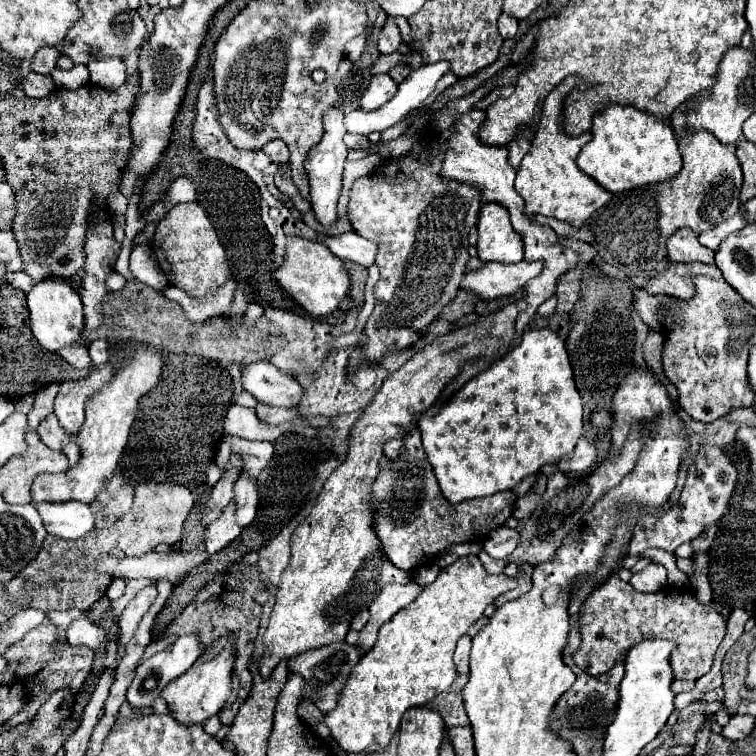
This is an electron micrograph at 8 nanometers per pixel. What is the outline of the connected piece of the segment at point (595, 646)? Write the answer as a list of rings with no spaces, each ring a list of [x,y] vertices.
[[[610,577],[604,585],[600,585],[580,607],[580,619],[578,619],[578,629],[580,629],[580,647],[576,649],[576,653],[572,655],[574,663],[588,669],[588,675],[596,677],[602,673],[608,673],[622,657],[624,653],[628,653],[634,645],[638,645],[640,641],[646,639],[670,639],[676,643],[676,649],[672,651],[670,657],[670,667],[674,673],[674,679],[700,679],[702,675],[706,675],[712,667],[712,659],[714,653],[718,649],[718,645],[722,643],[724,635],[726,635],[726,619],[724,615],[720,615],[714,607],[714,603],[706,603],[702,605],[696,599],[694,589],[690,587],[666,587],[660,589],[658,593],[640,593],[636,591],[630,583],[622,581],[620,577]]]

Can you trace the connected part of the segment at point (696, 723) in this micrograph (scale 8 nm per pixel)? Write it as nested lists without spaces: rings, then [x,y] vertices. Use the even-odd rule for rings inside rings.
[[[694,715],[688,721],[680,723],[678,733],[676,733],[678,745],[690,745],[690,747],[694,747],[694,743],[696,743],[696,731],[700,729],[702,723],[704,723],[704,715]]]

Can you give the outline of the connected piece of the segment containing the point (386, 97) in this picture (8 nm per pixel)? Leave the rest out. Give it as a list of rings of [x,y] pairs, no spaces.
[[[388,73],[374,75],[370,79],[370,85],[366,87],[362,99],[360,99],[360,109],[366,109],[366,111],[378,109],[386,101],[390,101],[396,95],[396,91],[398,91],[398,85],[390,79]]]

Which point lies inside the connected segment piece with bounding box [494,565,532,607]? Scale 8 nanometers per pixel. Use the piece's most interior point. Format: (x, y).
(524, 571)

